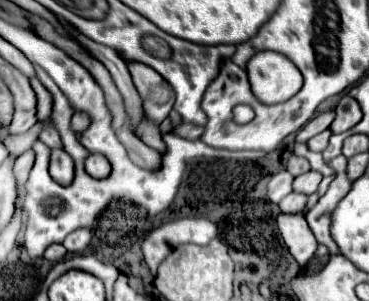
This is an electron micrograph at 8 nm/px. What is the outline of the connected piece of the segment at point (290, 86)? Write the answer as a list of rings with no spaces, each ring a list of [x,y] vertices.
[[[257,52],[247,64],[247,76],[253,96],[263,104],[281,104],[303,86],[297,66],[277,52]]]

